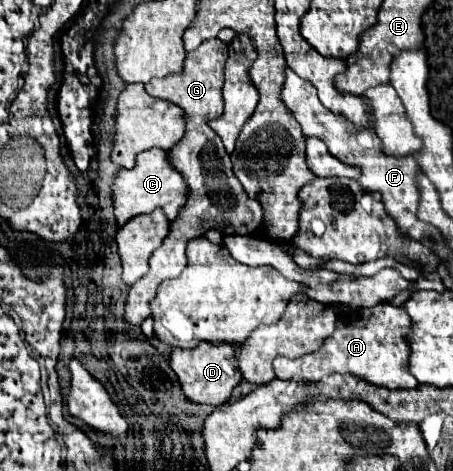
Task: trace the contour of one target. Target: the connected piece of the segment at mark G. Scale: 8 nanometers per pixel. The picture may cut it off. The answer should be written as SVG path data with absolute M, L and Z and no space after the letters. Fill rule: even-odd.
M219 39L203 41L195 51L187 53L183 71L163 79L151 79L145 85L145 91L155 99L165 99L181 107L185 115L185 135L183 139L167 151L171 167L183 175L187 185L187 203L179 209L173 229L193 227L199 233L205 227L221 227L229 233L255 233L261 221L261 205L247 197L245 189L239 185L239 179L231 171L231 159L223 149L217 133L207 125L211 119L223 113L223 65L227 61L227 45Z

